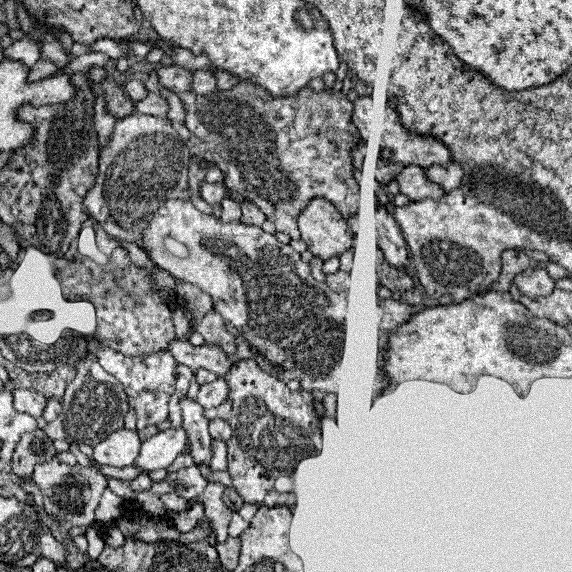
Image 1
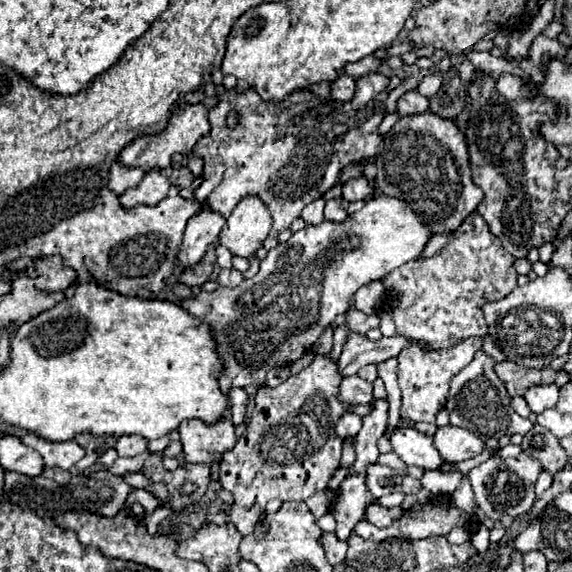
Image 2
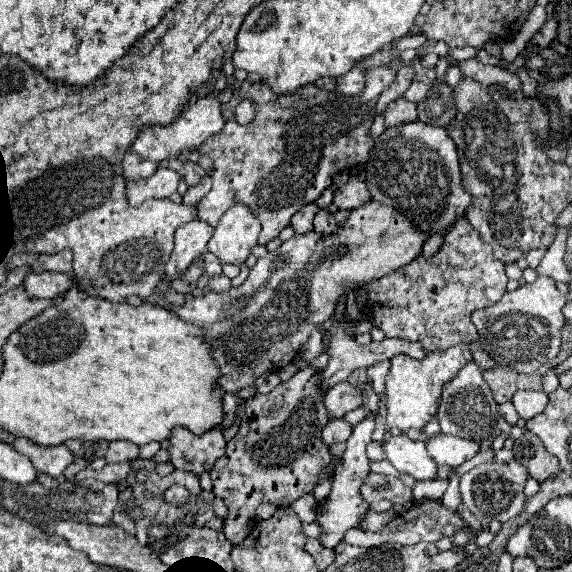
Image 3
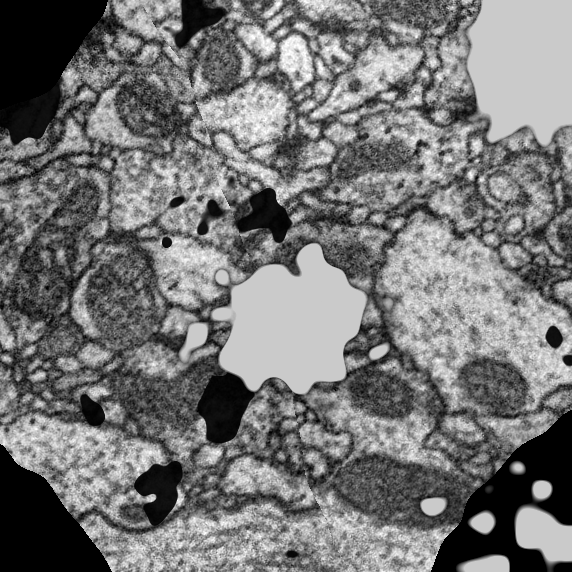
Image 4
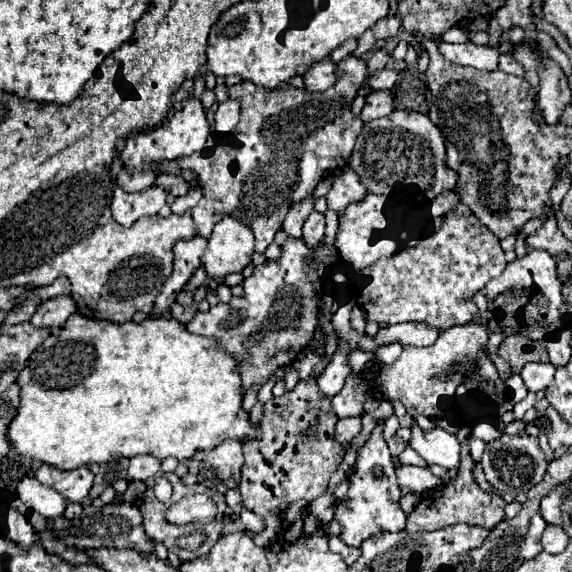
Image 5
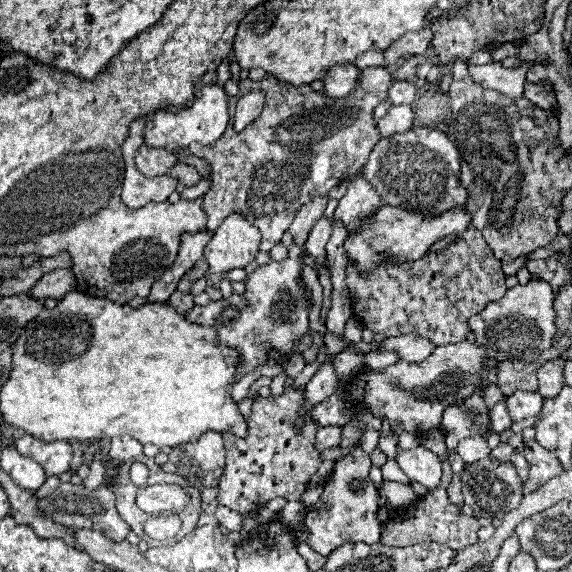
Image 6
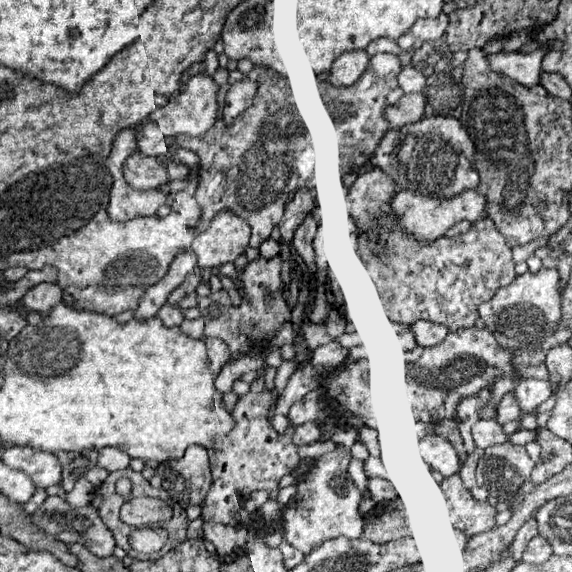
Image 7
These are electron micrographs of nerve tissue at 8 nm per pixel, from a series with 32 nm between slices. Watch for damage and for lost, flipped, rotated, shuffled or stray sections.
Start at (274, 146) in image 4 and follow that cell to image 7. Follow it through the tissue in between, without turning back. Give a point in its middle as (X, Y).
(406, 342)

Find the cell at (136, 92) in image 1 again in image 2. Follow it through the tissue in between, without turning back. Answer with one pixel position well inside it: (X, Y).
(432, 85)

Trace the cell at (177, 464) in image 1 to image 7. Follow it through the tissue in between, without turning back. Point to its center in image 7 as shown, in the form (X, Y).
(373, 468)

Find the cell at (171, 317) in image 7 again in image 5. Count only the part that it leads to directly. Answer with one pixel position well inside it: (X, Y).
(181, 313)

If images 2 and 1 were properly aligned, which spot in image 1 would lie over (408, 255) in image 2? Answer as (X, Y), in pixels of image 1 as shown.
(158, 259)

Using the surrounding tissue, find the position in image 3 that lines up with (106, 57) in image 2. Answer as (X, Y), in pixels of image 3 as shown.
(117, 51)

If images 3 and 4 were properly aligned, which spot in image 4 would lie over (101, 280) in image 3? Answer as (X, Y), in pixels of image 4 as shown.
(420, 400)

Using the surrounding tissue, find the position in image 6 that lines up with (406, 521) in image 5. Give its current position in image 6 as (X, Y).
(378, 533)

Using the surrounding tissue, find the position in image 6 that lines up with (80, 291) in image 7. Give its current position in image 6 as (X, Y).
(94, 277)

